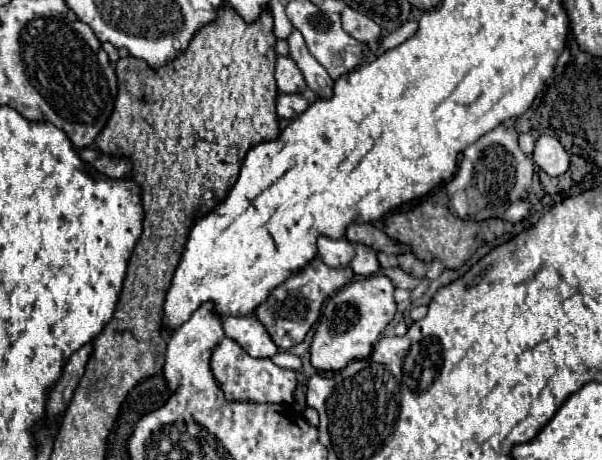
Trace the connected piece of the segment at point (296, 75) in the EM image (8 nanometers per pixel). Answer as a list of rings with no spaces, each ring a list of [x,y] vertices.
[[[277,57],[277,89],[281,93],[303,93],[307,89],[307,83],[297,67],[297,63],[291,57]]]

